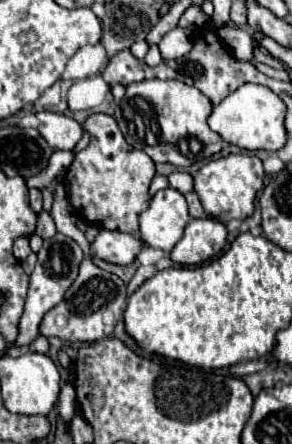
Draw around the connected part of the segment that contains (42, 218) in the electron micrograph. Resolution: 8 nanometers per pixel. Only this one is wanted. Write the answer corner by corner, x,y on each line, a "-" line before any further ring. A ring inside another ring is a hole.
44,210
38,214
36,234
38,234
42,240
46,240
46,238
52,238
52,236
56,234
56,226
54,226
54,220
52,220
52,216
50,216
48,212
44,212

